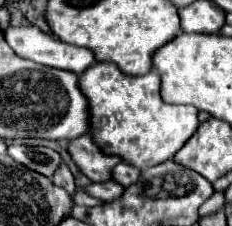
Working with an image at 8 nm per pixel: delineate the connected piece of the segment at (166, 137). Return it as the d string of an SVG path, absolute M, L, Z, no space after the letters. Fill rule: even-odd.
M94 63L78 79L78 87L88 99L90 137L102 153L116 155L136 169L148 169L174 157L200 125L196 107L162 101L160 75L156 71L132 77L122 73L114 63Z

